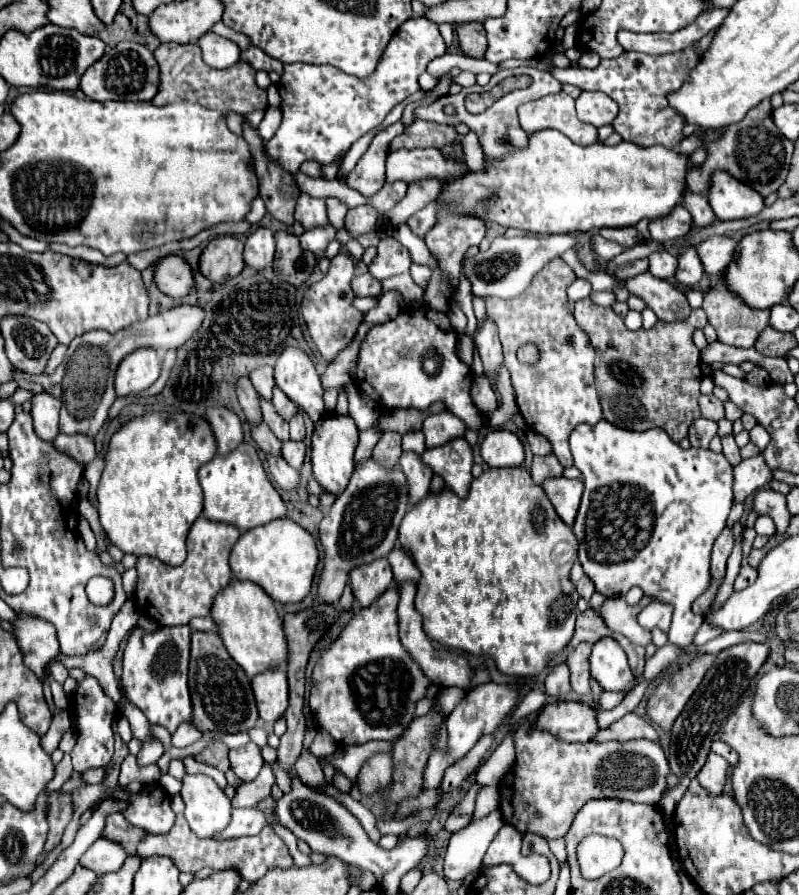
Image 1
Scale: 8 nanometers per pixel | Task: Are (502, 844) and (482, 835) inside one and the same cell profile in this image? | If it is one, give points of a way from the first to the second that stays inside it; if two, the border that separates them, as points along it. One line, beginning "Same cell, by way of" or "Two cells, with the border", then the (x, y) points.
Two cells, with the border (482, 869), (483, 859), (489, 845), (491, 845), (491, 841), (497, 835), (498, 830), (506, 824)

